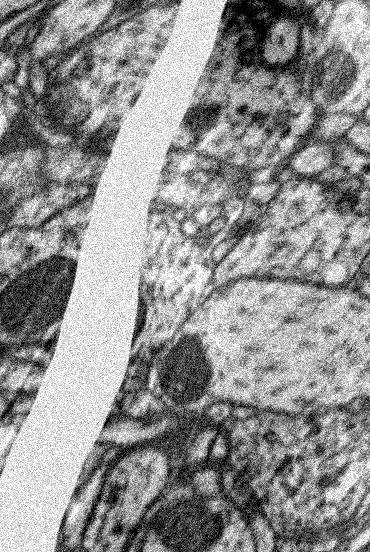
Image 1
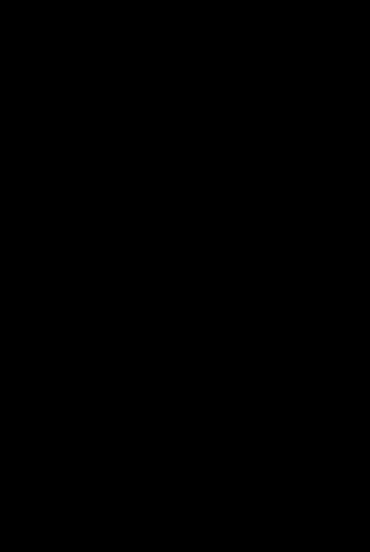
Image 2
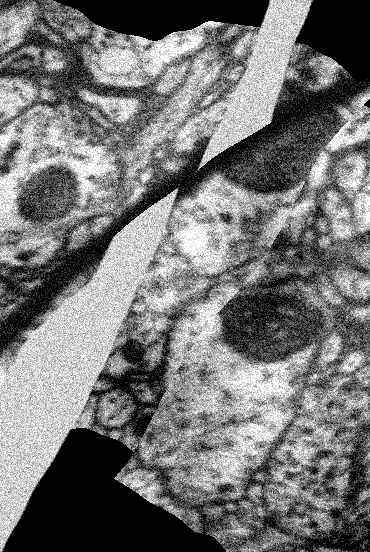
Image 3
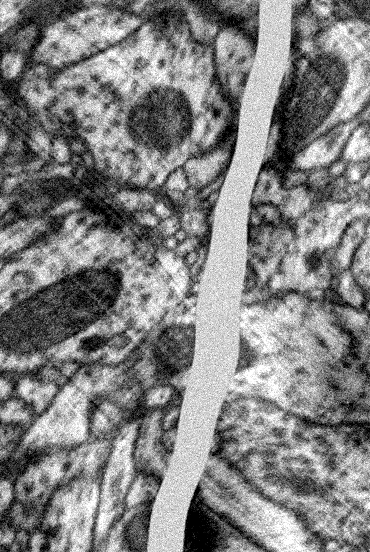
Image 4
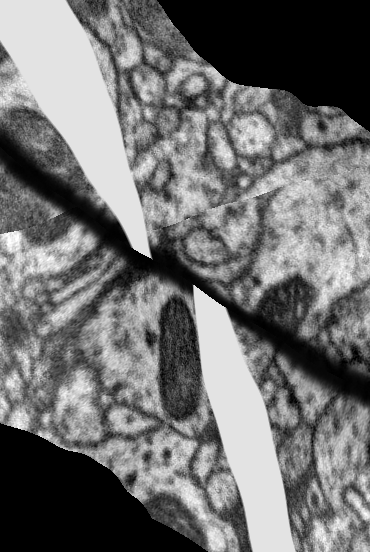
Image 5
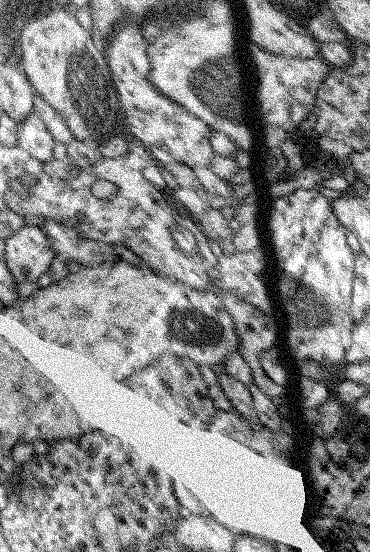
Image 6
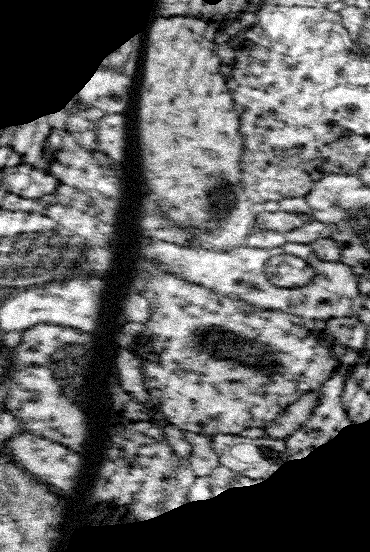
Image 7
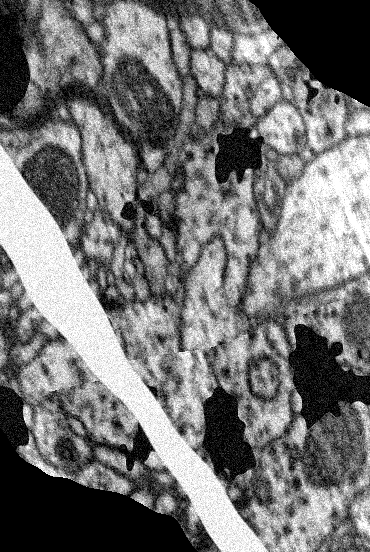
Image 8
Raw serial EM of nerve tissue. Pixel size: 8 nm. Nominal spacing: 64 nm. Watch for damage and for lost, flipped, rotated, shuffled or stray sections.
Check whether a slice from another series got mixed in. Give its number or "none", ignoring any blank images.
none

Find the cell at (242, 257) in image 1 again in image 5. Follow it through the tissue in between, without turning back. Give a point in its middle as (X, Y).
(182, 211)

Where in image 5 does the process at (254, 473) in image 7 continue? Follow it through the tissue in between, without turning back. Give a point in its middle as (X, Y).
(74, 404)

